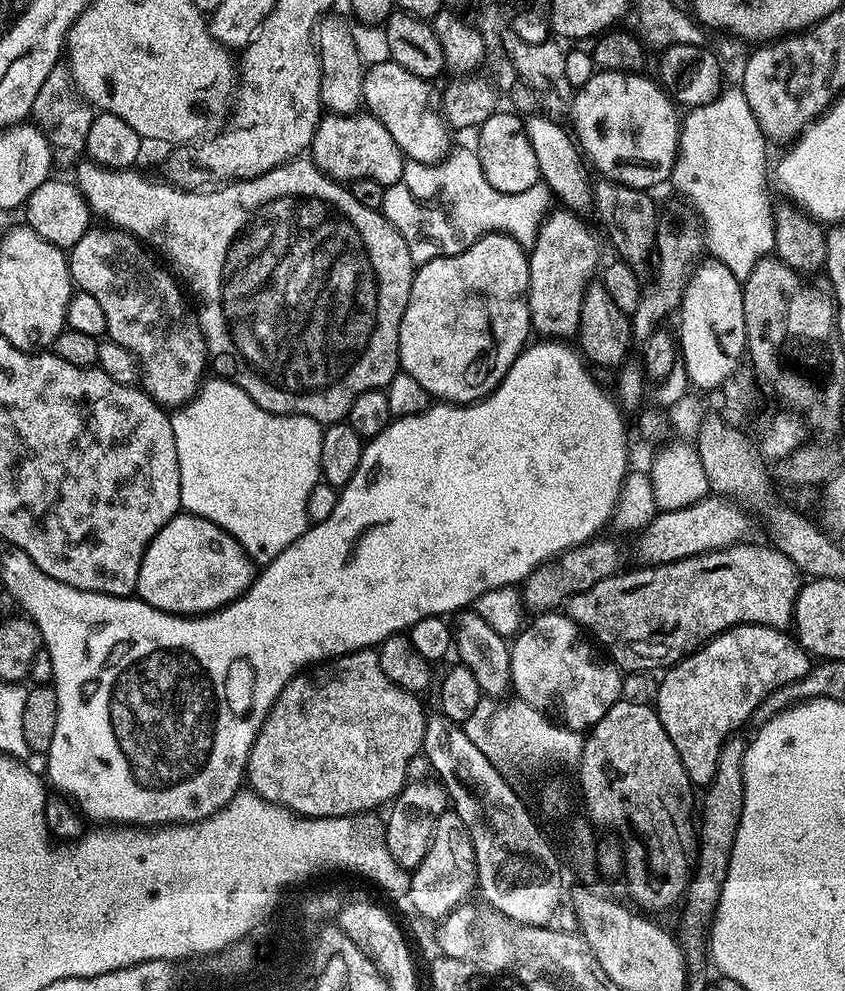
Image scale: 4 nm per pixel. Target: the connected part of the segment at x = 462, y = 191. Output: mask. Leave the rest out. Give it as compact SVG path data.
M471 147L455 148L433 164L408 160L402 178L384 189L384 217L406 238L406 250L410 250L413 265L425 264L439 256L462 254L462 250L492 232L502 232L517 240L525 250L531 249L544 217L553 207L552 191L543 182L518 194L494 190L482 174L475 151Z

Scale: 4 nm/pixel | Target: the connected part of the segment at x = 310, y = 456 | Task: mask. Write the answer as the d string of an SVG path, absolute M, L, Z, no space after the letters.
M208 378L200 385L199 392L179 408L171 413L172 429L178 446L178 466L180 467L180 506L185 513L195 516L204 516L207 520L213 520L218 527L225 528L231 536L244 548L250 559L257 565L263 566L270 563L286 546L290 546L304 531L310 527L310 521L306 514L306 498L310 496L310 490L314 485L321 483L320 455L322 454L322 434L324 428L314 418L309 416L283 416L277 412L267 412L258 406L258 402L252 400L246 390L242 390L231 380L223 378Z

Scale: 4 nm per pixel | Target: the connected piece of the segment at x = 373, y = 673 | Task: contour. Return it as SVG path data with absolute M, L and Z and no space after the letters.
M360 648L357 652L348 652L344 656L337 656L333 659L311 665L302 672L296 673L289 680L286 687L280 691L272 709L266 714L258 734L254 738L254 746L248 755L248 766L246 769L246 780L251 791L256 795L269 800L274 804L281 804L290 812L300 816L350 816L355 817L356 812L368 812L379 804L387 805L396 799L396 796L403 790L406 781L409 779L408 767L412 764L415 756L421 755L424 746L424 718L426 708L420 705L421 697L414 692L402 690L386 674L380 665L380 653L372 648Z

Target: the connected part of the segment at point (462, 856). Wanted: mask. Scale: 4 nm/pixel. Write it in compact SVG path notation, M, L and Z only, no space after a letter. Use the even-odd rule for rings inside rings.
M448 808L438 817L428 849L418 867L413 869L411 873L411 889L407 894L407 899L414 906L413 911L422 915L425 919L428 917L435 918L436 915L444 919L469 897L467 895L471 888L473 891L476 884L476 855L468 827L462 822L462 818L458 817L455 810Z

